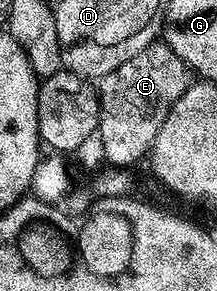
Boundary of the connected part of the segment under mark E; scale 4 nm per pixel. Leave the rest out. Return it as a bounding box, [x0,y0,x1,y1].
[96,40,188,168]

